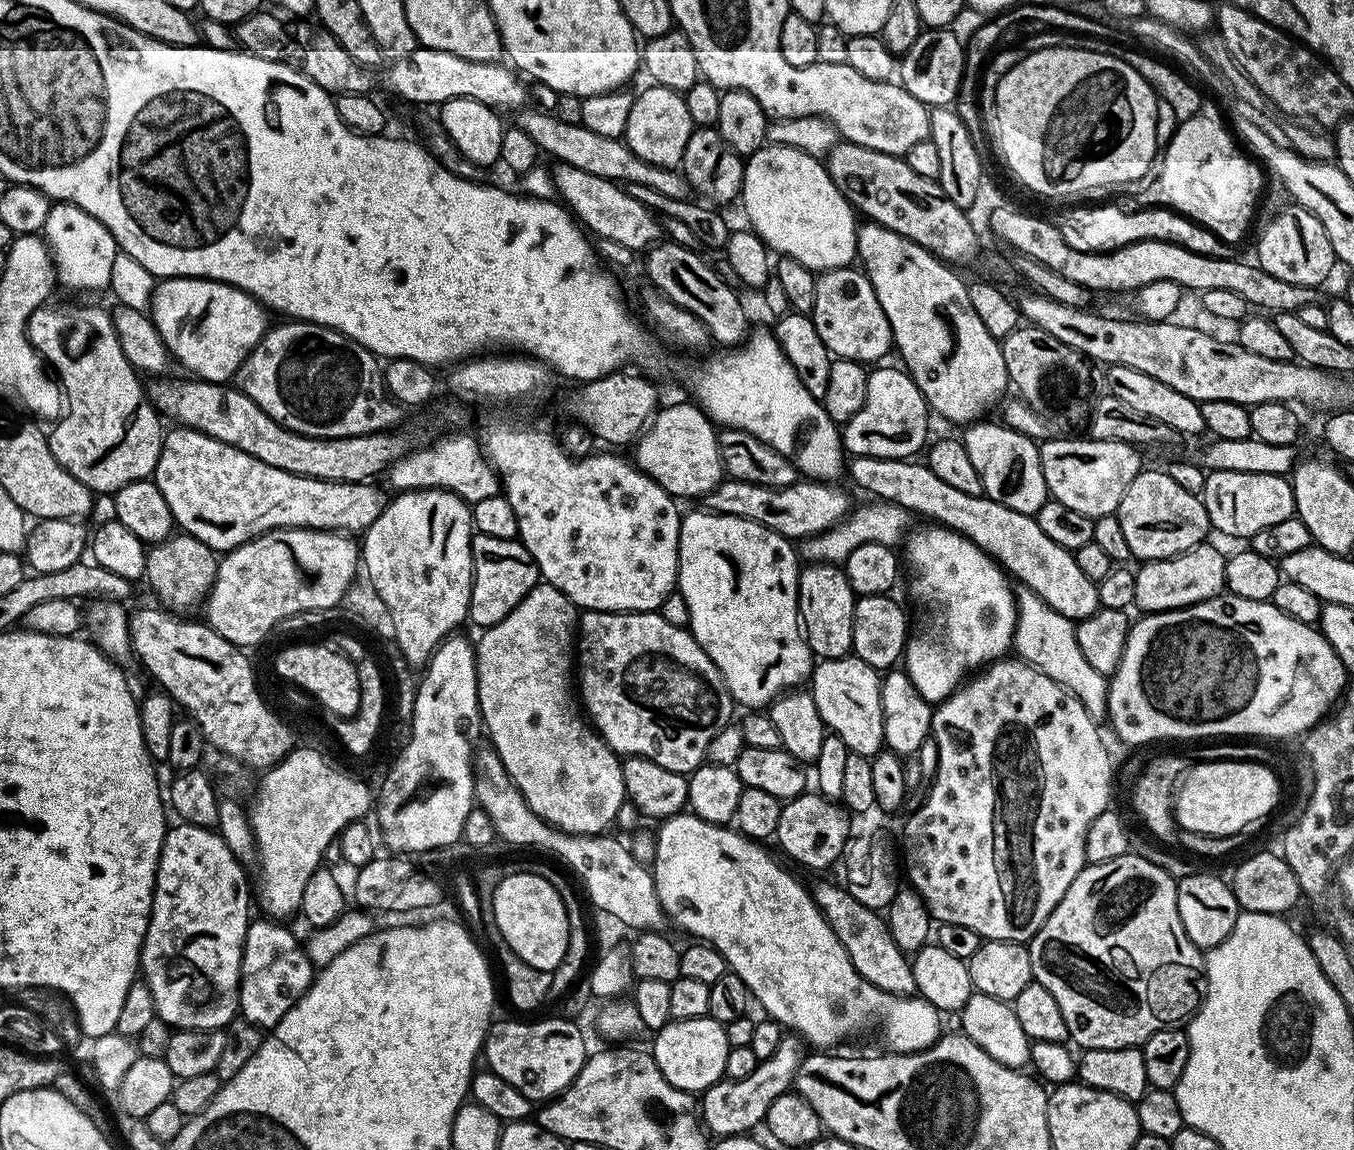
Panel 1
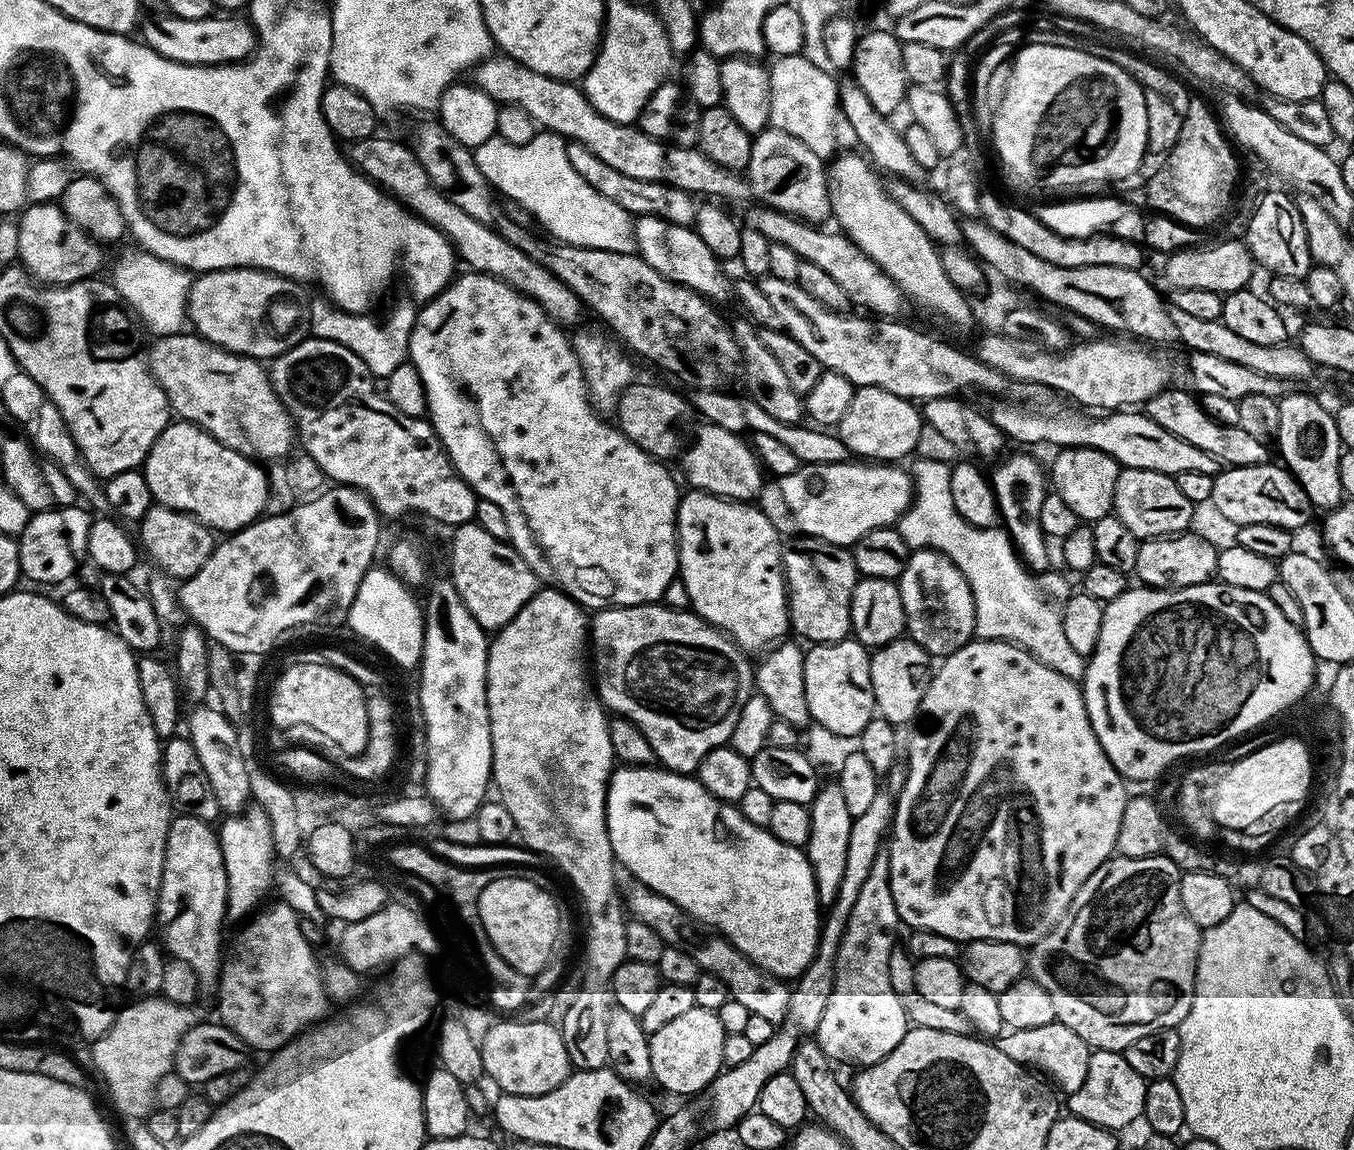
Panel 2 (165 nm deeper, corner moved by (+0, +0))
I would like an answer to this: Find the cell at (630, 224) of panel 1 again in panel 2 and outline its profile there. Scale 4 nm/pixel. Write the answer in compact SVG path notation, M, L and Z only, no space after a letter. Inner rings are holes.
M638 216L634 220L636 226L636 252L658 274L662 274L667 280L675 284L682 284L685 288L693 289L709 301L724 300L730 296L730 280L723 272L721 261L702 242L695 227L682 224L671 224L657 216Z

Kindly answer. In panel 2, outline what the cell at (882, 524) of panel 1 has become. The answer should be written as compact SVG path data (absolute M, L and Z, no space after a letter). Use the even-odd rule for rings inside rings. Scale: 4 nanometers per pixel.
M919 456L911 461L910 467L914 485L912 503L894 525L902 542L906 542L909 550L933 548L958 566L972 591L976 607L975 635L979 639L1017 644L1046 666L1058 670L1058 674L1079 681L1084 675L1086 657L1070 650L1060 621L1064 603L1070 595L1069 577L1059 576L1054 570L1043 574L1029 570L1003 527L978 528L966 522L966 518L958 514L950 494L952 470L949 461Z

